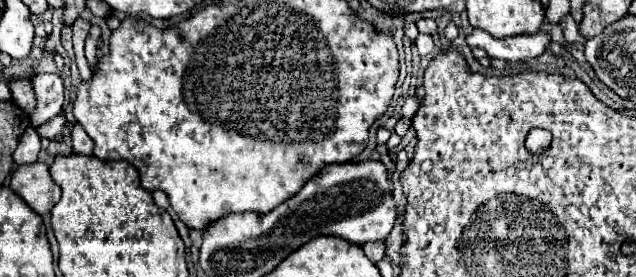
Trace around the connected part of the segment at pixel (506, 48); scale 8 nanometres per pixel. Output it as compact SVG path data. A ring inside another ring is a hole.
M474 30L472 34L466 36L468 46L478 46L484 48L490 58L500 58L506 62L524 62L530 58L540 56L548 42L550 36L544 32L538 32L536 36L512 36L512 38L492 38L484 30Z

